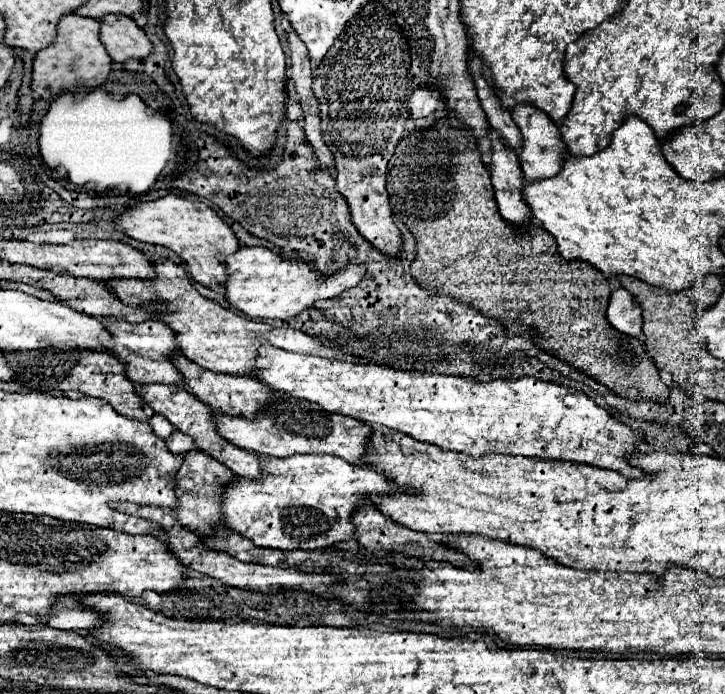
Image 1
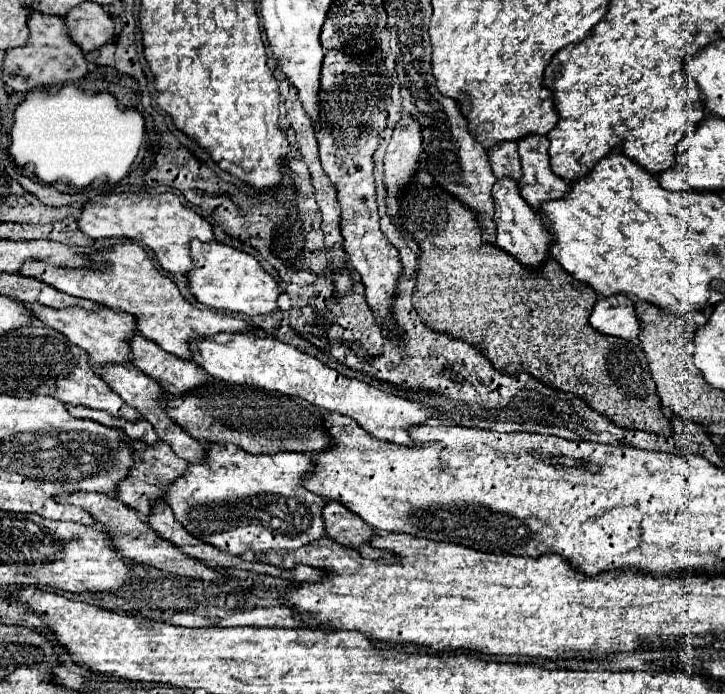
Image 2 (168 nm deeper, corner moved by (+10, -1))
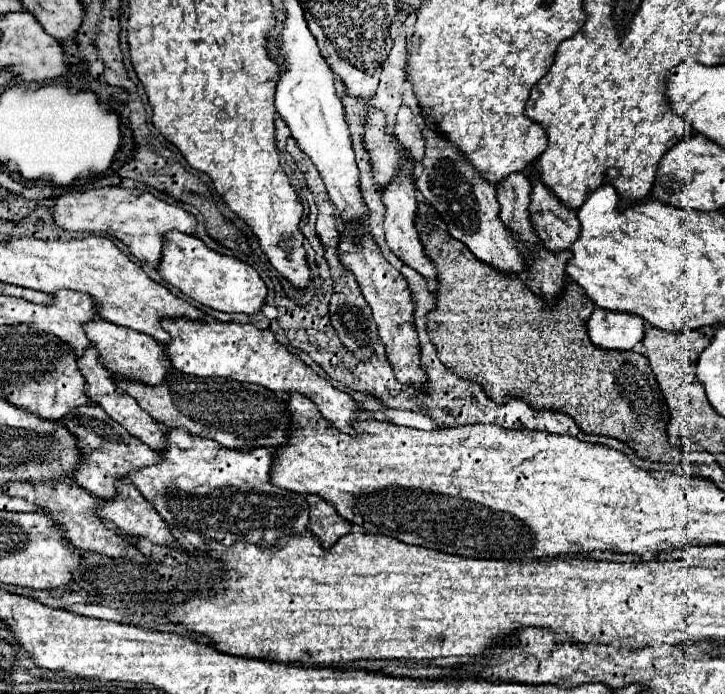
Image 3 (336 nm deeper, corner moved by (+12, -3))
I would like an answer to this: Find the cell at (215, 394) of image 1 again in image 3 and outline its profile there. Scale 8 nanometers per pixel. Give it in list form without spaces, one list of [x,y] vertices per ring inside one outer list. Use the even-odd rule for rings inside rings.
[[[102,318],[90,320],[84,324],[84,332],[92,346],[100,352],[100,362],[114,376],[128,376],[130,380],[144,380],[144,384],[160,384],[164,380],[164,372],[170,368],[168,358],[164,354],[164,346],[158,344],[152,336],[140,334],[136,330],[128,330],[124,326],[116,326]]]

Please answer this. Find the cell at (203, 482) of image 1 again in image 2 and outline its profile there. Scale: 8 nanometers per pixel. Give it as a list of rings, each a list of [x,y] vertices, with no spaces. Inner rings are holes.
[[[136,440],[132,446],[136,450],[136,454],[134,454],[134,462],[136,462],[134,470],[130,470],[128,478],[124,482],[120,482],[120,486],[118,486],[120,490],[116,490],[114,496],[120,498],[124,504],[128,504],[130,508],[134,508],[136,512],[140,512],[146,518],[146,516],[152,514],[154,502],[158,502],[158,500],[164,498],[164,490],[162,488],[170,486],[172,482],[176,482],[176,478],[180,478],[180,476],[186,474],[188,462],[182,460],[182,458],[178,458],[170,450],[170,446],[164,444],[164,442],[156,442],[154,446],[148,446],[142,440]]]

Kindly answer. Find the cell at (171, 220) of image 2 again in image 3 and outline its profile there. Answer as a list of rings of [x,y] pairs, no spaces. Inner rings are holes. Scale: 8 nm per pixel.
[[[116,186],[84,190],[84,192],[66,192],[54,198],[54,206],[50,208],[50,214],[54,222],[68,232],[102,234],[102,236],[112,236],[120,240],[134,258],[148,264],[156,264],[160,260],[164,232],[178,230],[184,234],[192,234],[196,226],[194,216],[188,214],[184,208],[158,200],[144,190],[136,192],[136,188],[128,190],[128,188],[116,188]]]

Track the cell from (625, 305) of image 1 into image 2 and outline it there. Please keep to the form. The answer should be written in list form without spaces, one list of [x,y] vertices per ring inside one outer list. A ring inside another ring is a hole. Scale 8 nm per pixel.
[[[614,294],[608,298],[600,298],[590,314],[590,324],[594,330],[618,336],[624,340],[634,340],[640,334],[640,324],[634,314],[634,304],[624,294]]]

